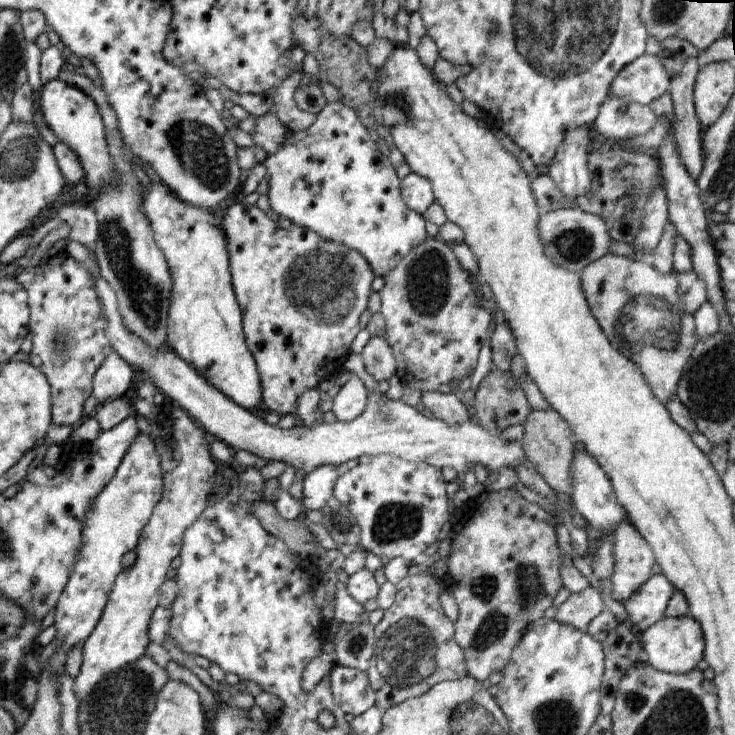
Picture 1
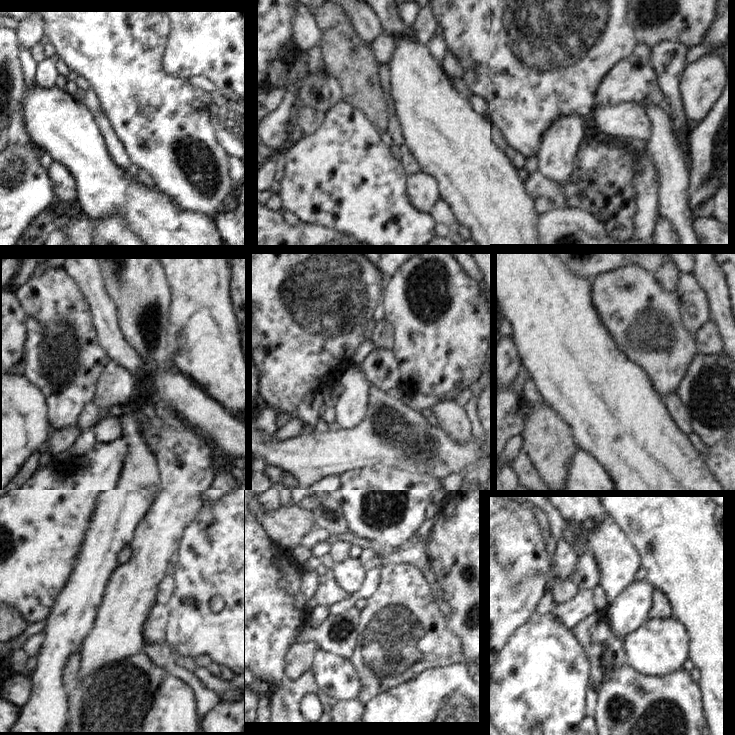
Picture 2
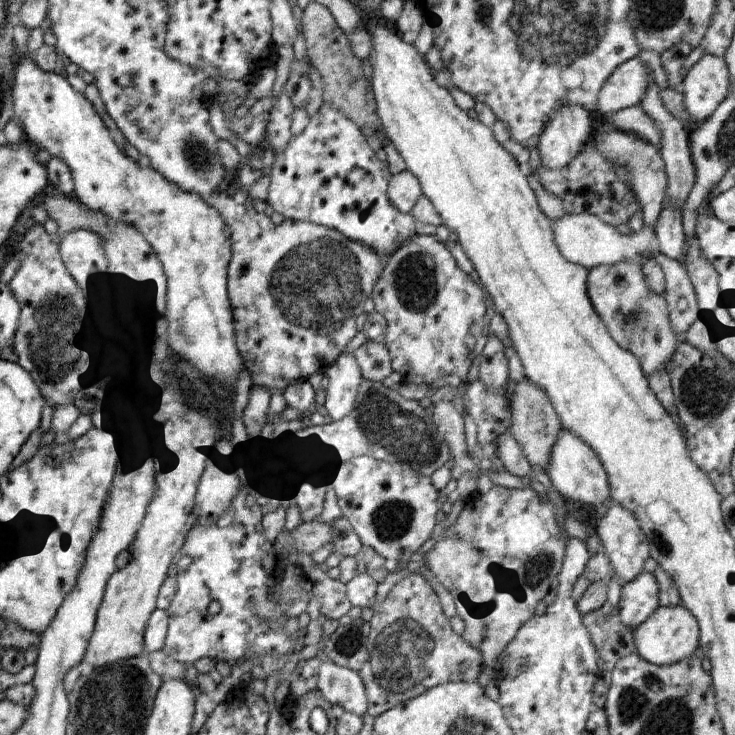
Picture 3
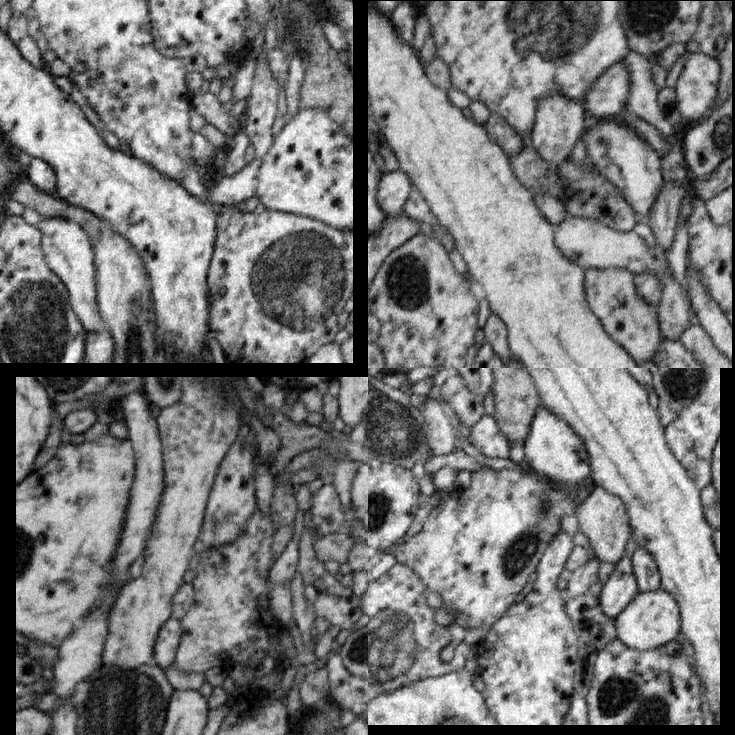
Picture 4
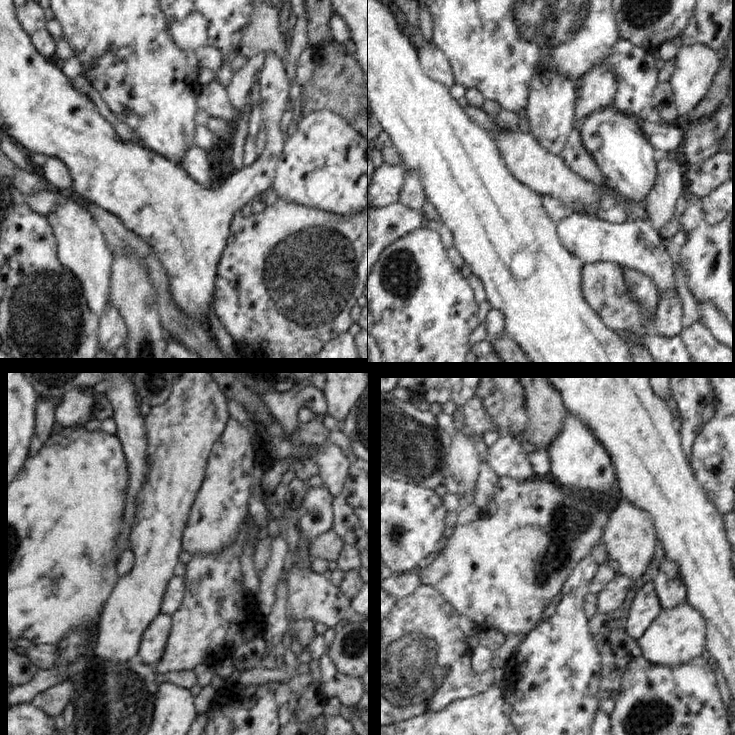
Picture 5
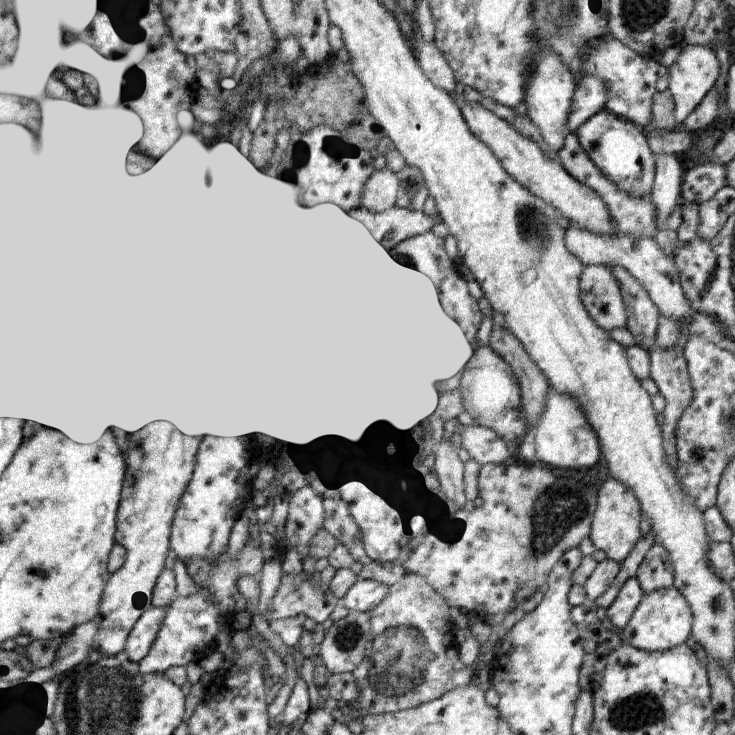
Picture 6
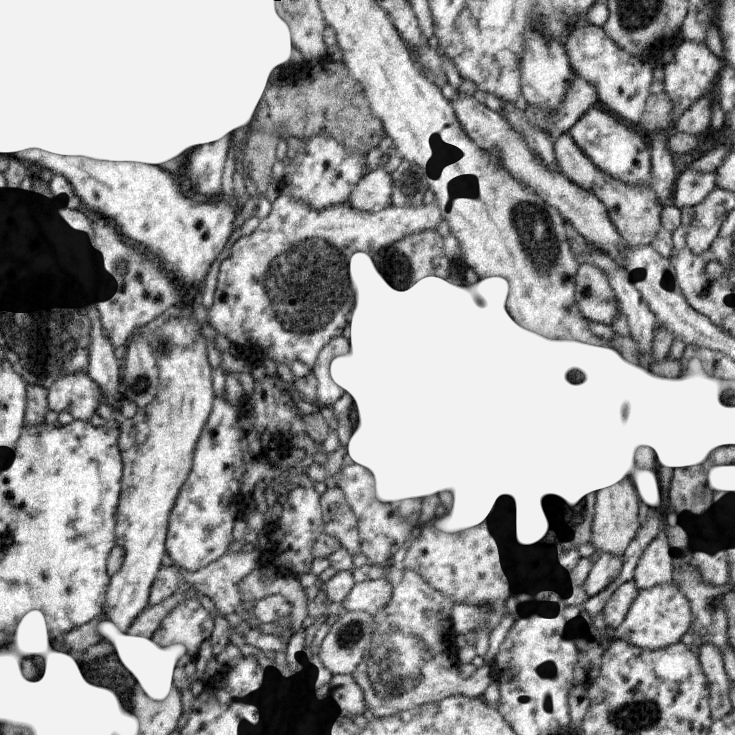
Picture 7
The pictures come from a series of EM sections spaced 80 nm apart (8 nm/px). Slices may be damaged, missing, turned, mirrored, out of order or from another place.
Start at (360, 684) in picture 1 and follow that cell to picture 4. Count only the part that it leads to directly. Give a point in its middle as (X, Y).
(346, 692)

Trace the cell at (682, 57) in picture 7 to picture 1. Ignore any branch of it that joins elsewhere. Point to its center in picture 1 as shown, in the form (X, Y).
(715, 86)

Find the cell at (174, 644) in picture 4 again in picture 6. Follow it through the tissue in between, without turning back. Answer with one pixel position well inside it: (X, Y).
(140, 642)

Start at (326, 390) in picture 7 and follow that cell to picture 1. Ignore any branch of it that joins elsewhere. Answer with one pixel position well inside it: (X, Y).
(350, 402)

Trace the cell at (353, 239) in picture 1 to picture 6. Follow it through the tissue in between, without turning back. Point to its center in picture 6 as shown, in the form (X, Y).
(325, 174)

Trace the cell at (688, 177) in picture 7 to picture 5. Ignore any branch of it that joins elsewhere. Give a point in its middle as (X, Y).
(700, 181)

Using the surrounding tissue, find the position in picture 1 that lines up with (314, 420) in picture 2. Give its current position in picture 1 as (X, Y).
(308, 412)

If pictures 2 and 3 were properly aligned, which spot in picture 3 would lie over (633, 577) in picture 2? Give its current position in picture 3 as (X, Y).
(646, 570)

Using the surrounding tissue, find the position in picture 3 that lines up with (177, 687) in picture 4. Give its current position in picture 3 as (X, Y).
(161, 678)

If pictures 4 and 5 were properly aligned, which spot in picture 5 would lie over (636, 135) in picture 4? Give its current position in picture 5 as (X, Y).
(636, 128)

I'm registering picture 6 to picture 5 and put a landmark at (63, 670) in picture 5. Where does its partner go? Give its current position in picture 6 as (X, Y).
(56, 665)

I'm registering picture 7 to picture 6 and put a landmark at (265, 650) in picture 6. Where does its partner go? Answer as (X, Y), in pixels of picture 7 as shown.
(265, 650)

